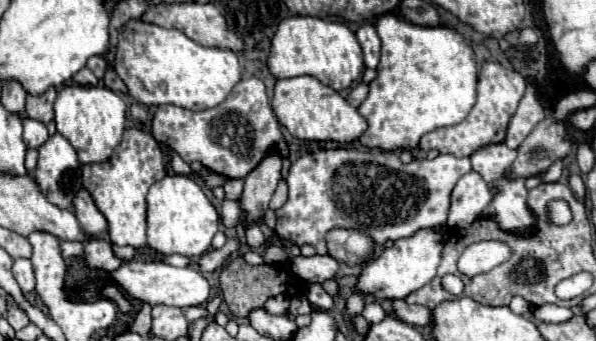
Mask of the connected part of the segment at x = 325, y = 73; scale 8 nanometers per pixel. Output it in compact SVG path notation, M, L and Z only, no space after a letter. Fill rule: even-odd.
M291 16L279 22L279 28L271 40L271 52L267 58L267 68L275 78L293 76L315 76L321 84L333 90L349 88L363 72L363 54L357 44L355 34L347 24L329 22L311 16Z

